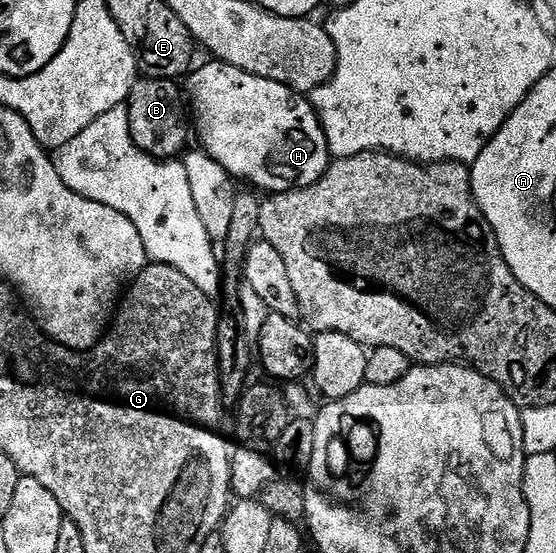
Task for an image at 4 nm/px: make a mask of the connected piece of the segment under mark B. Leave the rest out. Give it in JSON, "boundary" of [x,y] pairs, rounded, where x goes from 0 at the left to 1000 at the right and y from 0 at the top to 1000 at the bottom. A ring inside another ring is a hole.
{"boundary":[[[259,137],[239,150],[227,186],[243,264],[288,291],[318,288],[338,264],[338,199],[329,168],[318,156],[322,159],[311,143]]]}

